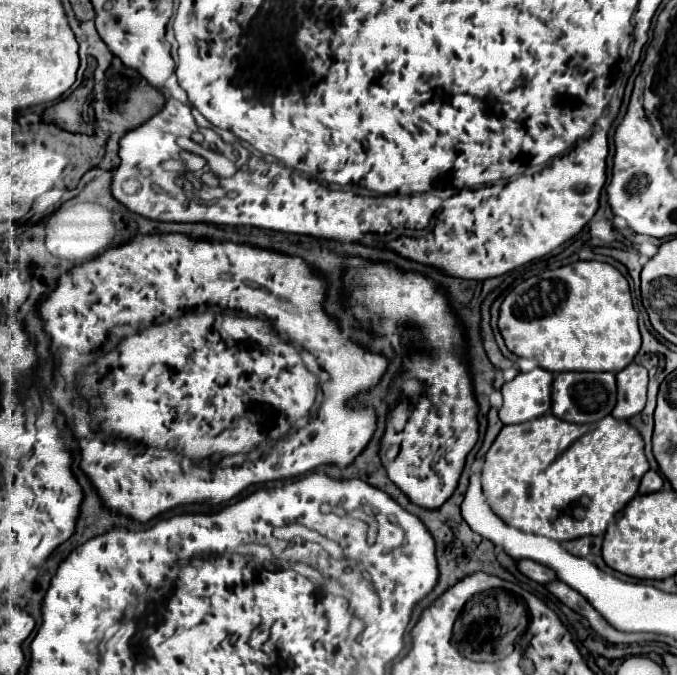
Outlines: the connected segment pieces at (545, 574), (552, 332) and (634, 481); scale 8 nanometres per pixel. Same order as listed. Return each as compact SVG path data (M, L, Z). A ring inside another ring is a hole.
M519 560L519 570L525 576L529 576L531 580L541 582L541 584L551 584L551 582L557 580L557 574L551 568L543 566L539 562L533 562L533 560Z
M575 262L523 280L505 296L497 326L509 352L521 358L531 358L539 368L554 374L567 371L619 372L633 362L641 346L629 284L617 268L603 262Z
M547 412L535 420L501 428L485 454L481 484L485 502L507 526L563 542L581 536L603 536L609 520L637 494L647 470L649 462L643 452L643 438L631 424L607 416L589 430L589 424L563 422Z

